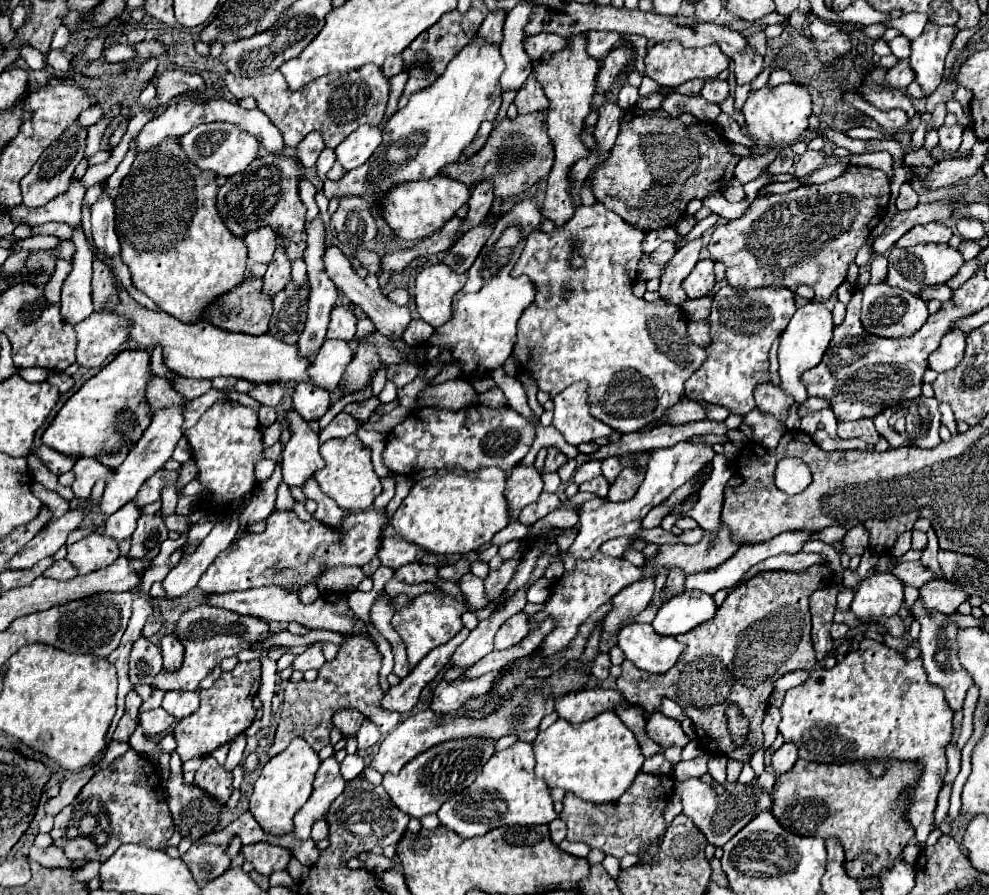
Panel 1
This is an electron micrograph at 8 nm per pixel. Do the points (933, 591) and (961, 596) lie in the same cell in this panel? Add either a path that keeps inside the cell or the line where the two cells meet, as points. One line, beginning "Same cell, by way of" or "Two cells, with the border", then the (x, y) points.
Same cell, by way of (947, 593)

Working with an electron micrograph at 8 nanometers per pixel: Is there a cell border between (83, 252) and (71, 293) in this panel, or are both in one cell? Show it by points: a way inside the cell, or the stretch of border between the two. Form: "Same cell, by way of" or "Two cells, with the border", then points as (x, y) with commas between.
Same cell, by way of (81, 274)

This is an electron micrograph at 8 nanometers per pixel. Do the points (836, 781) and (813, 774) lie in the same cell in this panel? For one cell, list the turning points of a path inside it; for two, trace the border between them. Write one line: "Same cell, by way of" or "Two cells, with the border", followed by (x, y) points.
Same cell, by way of (824, 776)

